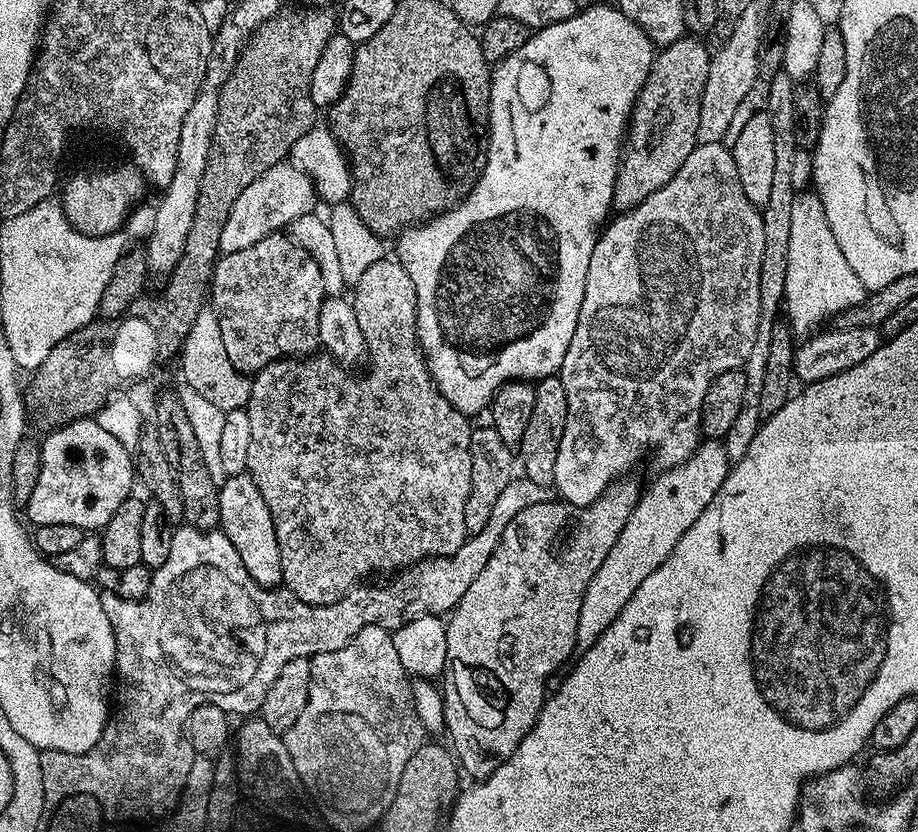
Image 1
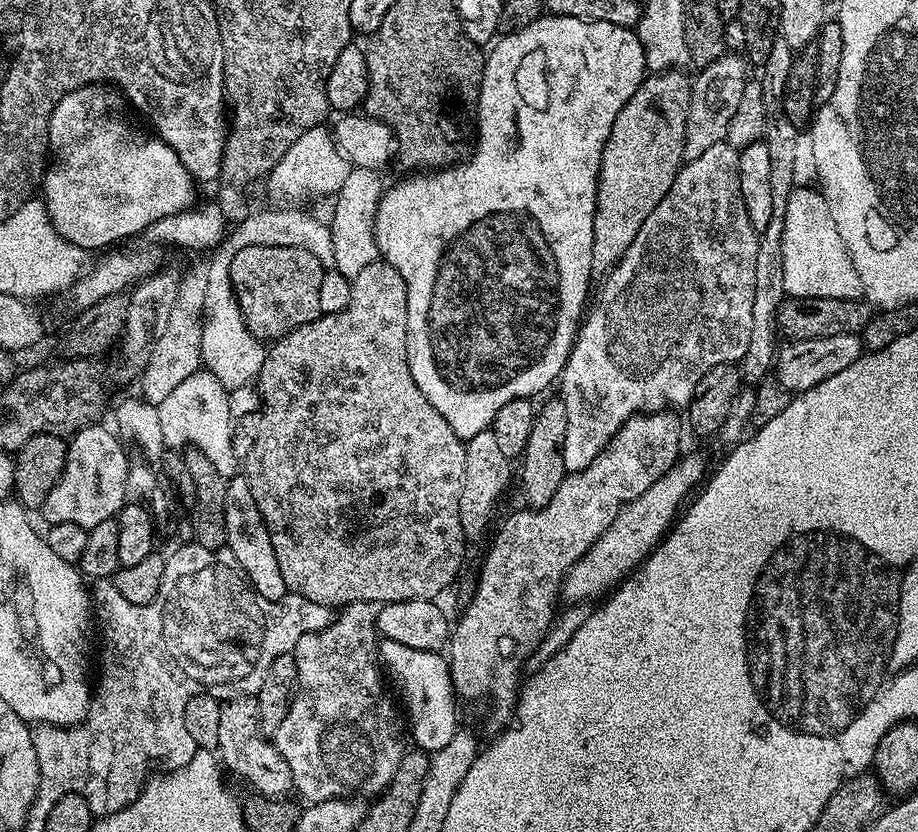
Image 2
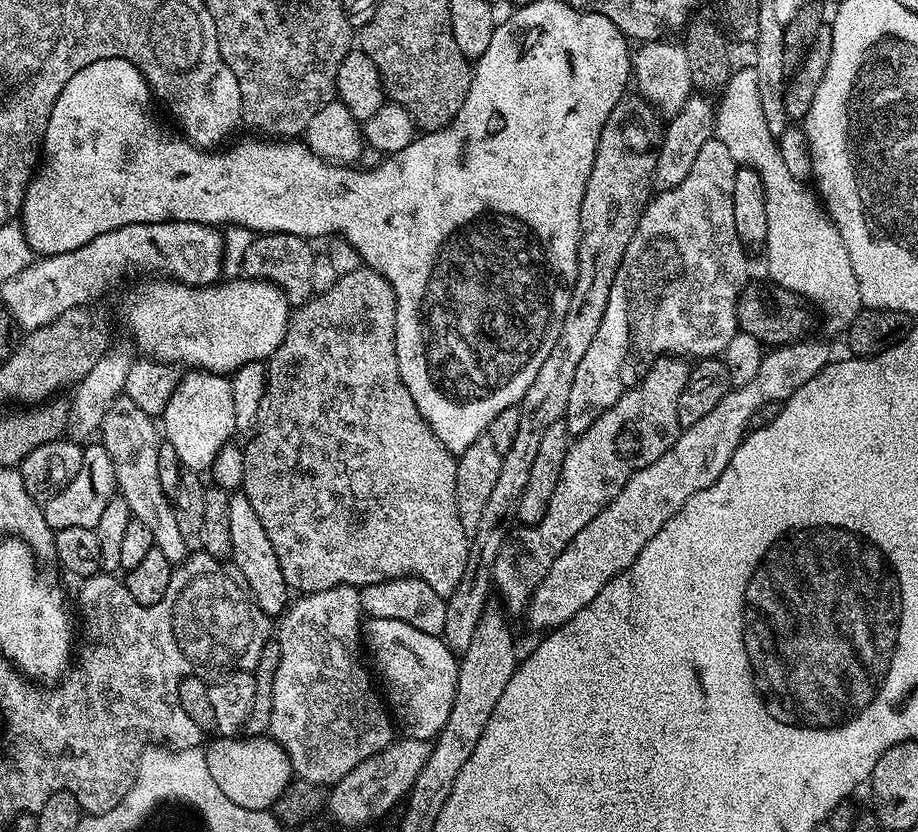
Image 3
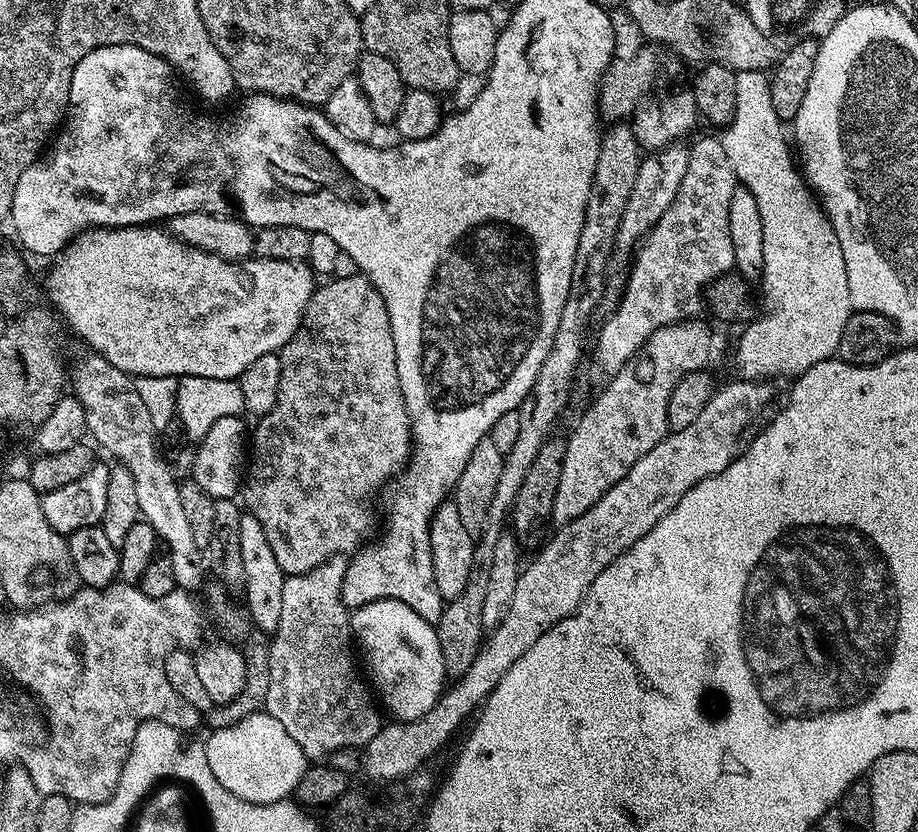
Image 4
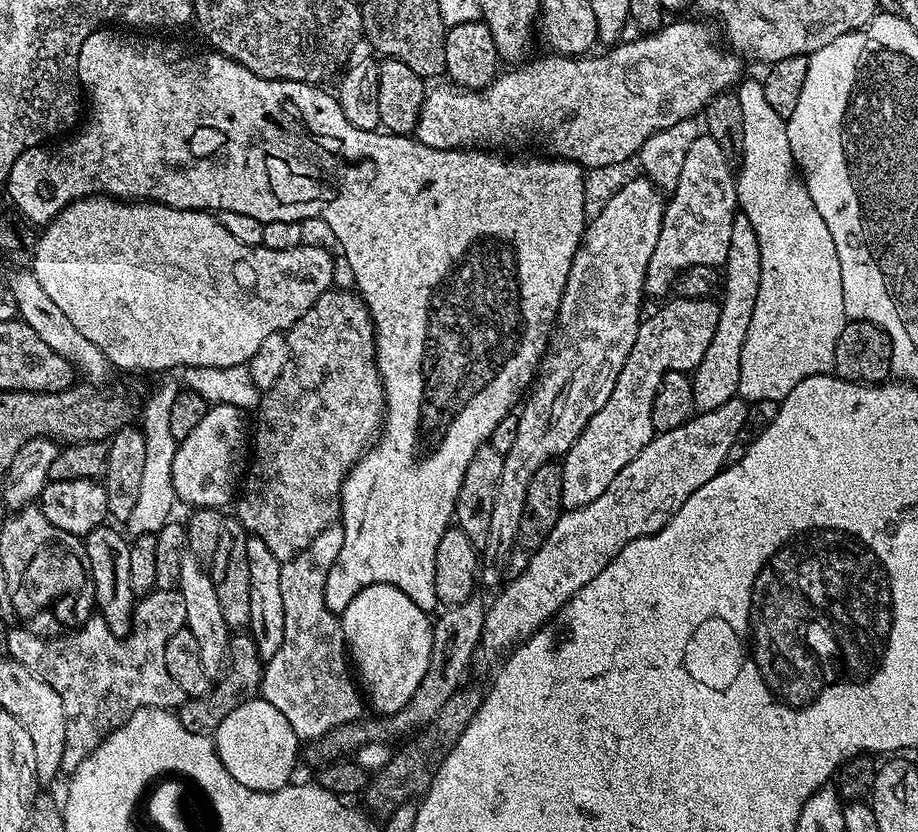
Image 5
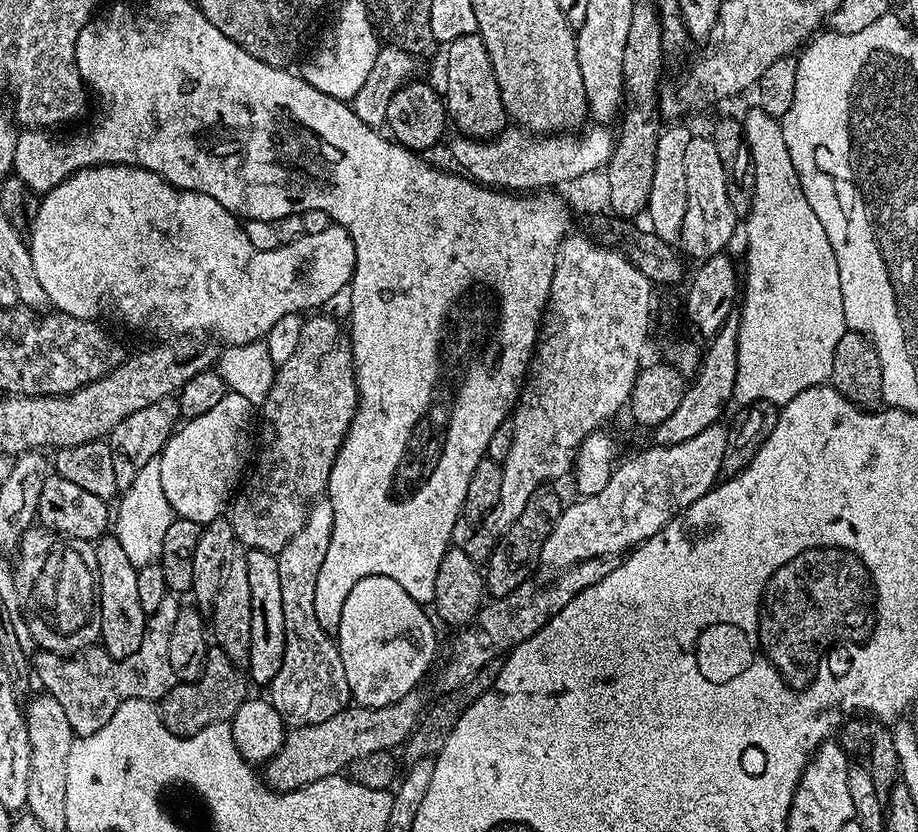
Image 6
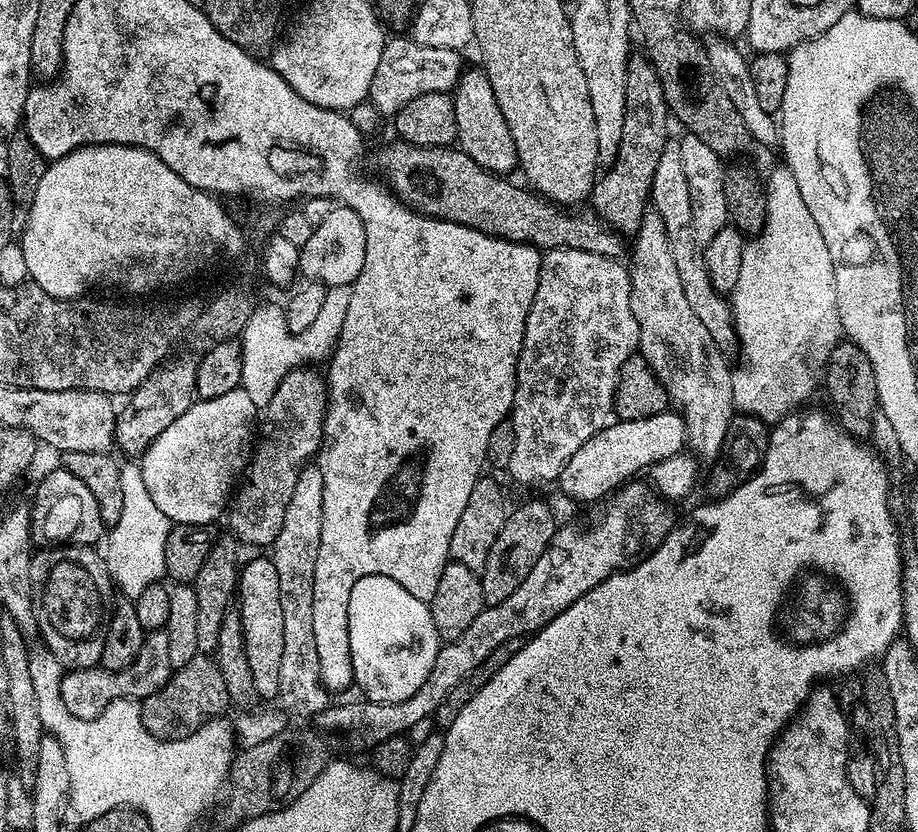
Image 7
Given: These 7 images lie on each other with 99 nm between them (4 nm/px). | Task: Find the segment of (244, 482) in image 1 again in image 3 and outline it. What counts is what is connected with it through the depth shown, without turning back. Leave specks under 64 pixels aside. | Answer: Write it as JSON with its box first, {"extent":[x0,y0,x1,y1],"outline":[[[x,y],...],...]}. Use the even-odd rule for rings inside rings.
{"extent":[230,490,290,617],"outline":[[[243,490],[233,491],[230,495],[230,546],[231,563],[236,564],[238,570],[242,570],[242,578],[248,583],[256,605],[265,616],[279,617],[290,603],[290,589],[286,578],[282,578],[282,566],[278,566],[274,546],[270,543],[254,506],[250,506],[250,498],[246,498]]]}

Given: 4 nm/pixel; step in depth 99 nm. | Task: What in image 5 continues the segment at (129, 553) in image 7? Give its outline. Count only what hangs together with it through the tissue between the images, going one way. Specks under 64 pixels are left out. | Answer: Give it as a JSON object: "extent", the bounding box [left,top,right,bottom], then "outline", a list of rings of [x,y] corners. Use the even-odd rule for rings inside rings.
{"extent":[126,384,182,537],"outline":[[[176,384],[158,385],[149,394],[148,401],[144,404],[142,431],[146,442],[146,467],[142,473],[142,487],[138,493],[138,503],[134,505],[134,511],[126,521],[127,531],[133,537],[150,536],[160,532],[162,526],[166,526],[173,519],[172,507],[177,507],[178,504],[172,481],[174,454],[178,442],[174,434],[170,434],[170,406],[174,406],[174,398],[178,398],[182,390],[181,385]]]}

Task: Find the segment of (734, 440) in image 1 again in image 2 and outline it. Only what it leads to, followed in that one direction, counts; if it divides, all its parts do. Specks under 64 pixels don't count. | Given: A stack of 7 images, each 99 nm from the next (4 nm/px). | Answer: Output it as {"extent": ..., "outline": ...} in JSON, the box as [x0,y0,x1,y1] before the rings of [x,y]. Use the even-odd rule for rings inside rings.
{"extent":[742,38,798,382],"outline":[[[782,38],[773,42],[770,54],[762,65],[764,76],[759,77],[762,86],[762,110],[764,111],[764,134],[762,141],[769,148],[770,183],[773,199],[773,217],[764,231],[759,233],[758,259],[754,269],[754,326],[750,326],[750,346],[742,361],[742,376],[745,381],[760,382],[773,371],[778,351],[778,329],[776,311],[786,298],[784,279],[782,278],[782,226],[786,202],[792,193],[796,180],[796,136],[798,129],[782,110],[782,98],[786,90],[786,78],[790,74],[790,62],[794,49]],[[796,180],[796,181],[795,181]]]}

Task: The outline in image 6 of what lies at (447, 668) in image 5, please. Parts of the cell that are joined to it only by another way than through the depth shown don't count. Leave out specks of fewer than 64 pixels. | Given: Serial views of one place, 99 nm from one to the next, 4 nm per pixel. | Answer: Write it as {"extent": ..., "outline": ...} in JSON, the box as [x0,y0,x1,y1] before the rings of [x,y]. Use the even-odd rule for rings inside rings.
{"extent":[262,690,426,792],"outline":[[[417,690],[406,694],[406,698],[398,698],[390,706],[381,708],[361,708],[359,706],[349,706],[343,708],[334,718],[326,718],[326,722],[314,722],[310,726],[292,728],[284,737],[284,744],[272,757],[266,761],[268,769],[262,772],[263,779],[269,788],[277,792],[293,792],[299,788],[310,786],[322,778],[339,776],[356,760],[366,758],[370,754],[387,752],[399,749],[408,743],[412,737],[412,732],[419,726],[420,717],[424,714],[426,699],[423,691]]]}

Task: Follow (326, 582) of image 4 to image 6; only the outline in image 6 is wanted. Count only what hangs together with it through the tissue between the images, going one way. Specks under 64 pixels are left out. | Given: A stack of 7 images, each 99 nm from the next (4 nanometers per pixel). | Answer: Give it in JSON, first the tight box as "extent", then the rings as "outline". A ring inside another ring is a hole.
{"extent":[266,498,350,728],"outline":[[[327,498],[313,500],[308,506],[308,520],[302,530],[298,530],[276,556],[278,582],[282,586],[282,615],[286,617],[286,650],[282,667],[267,685],[266,696],[285,725],[292,728],[326,722],[326,718],[334,718],[334,714],[350,704],[346,670],[342,670],[342,658],[335,639],[318,626],[318,614],[314,614],[314,585],[330,546],[333,526],[334,506],[330,506]]]}

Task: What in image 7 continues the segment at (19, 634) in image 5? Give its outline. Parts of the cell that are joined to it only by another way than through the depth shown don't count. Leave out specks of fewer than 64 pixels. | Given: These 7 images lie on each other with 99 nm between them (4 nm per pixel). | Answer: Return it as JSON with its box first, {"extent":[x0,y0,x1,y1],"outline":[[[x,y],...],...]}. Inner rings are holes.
{"extent":[60,630,173,720],"outline":[[[163,630],[149,632],[142,642],[142,650],[138,650],[138,658],[126,666],[126,670],[111,672],[99,666],[94,668],[78,668],[68,670],[60,677],[60,697],[66,710],[74,718],[93,720],[110,702],[115,700],[135,700],[142,702],[150,694],[162,690],[166,682],[173,674],[173,666],[170,662],[166,634]]]}

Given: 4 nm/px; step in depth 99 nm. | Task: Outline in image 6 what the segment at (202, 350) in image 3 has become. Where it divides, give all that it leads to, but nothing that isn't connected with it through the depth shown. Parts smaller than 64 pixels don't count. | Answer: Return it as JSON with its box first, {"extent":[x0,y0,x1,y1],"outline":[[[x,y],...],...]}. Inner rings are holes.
{"extent":[30,164,356,345],"outline":[[[99,164],[93,168],[83,168],[70,178],[63,180],[58,186],[54,186],[54,190],[43,193],[40,196],[38,214],[32,219],[30,247],[34,258],[34,271],[42,282],[42,290],[46,290],[49,305],[55,311],[65,312],[67,316],[74,318],[95,321],[101,319],[100,312],[105,312],[108,316],[117,316],[118,319],[125,320],[132,328],[140,328],[147,320],[157,316],[158,319],[164,320],[165,326],[172,331],[172,334],[207,334],[225,345],[254,343],[266,336],[278,318],[284,318],[291,312],[304,314],[324,306],[328,299],[333,298],[334,294],[342,289],[342,286],[352,283],[356,265],[354,242],[347,228],[342,228],[335,222],[318,234],[304,234],[294,242],[281,244],[274,250],[254,250],[244,224],[234,213],[226,210],[222,202],[214,202],[210,194],[180,190],[163,180],[158,174],[129,164]]]}

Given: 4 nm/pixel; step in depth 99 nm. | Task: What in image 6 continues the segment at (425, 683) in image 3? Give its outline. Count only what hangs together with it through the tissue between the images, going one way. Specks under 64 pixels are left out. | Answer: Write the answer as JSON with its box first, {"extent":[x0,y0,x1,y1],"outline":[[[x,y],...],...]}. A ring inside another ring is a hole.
{"extent":[334,576,436,708],"outline":[[[367,576],[362,578],[362,582],[358,582],[358,586],[354,586],[354,590],[350,590],[350,594],[346,594],[346,602],[342,605],[342,622],[338,622],[334,636],[336,647],[342,658],[342,670],[346,670],[346,682],[351,699],[359,707],[381,708],[382,706],[390,706],[394,702],[398,702],[398,698],[406,698],[406,694],[415,692],[421,687],[420,679],[427,674],[428,667],[431,666],[432,659],[436,656],[436,632],[432,629],[432,624],[424,612],[427,611],[421,604],[414,602],[414,598],[410,598],[410,594],[406,594],[406,590],[402,586],[398,586],[398,582],[394,582],[394,578]]]}

